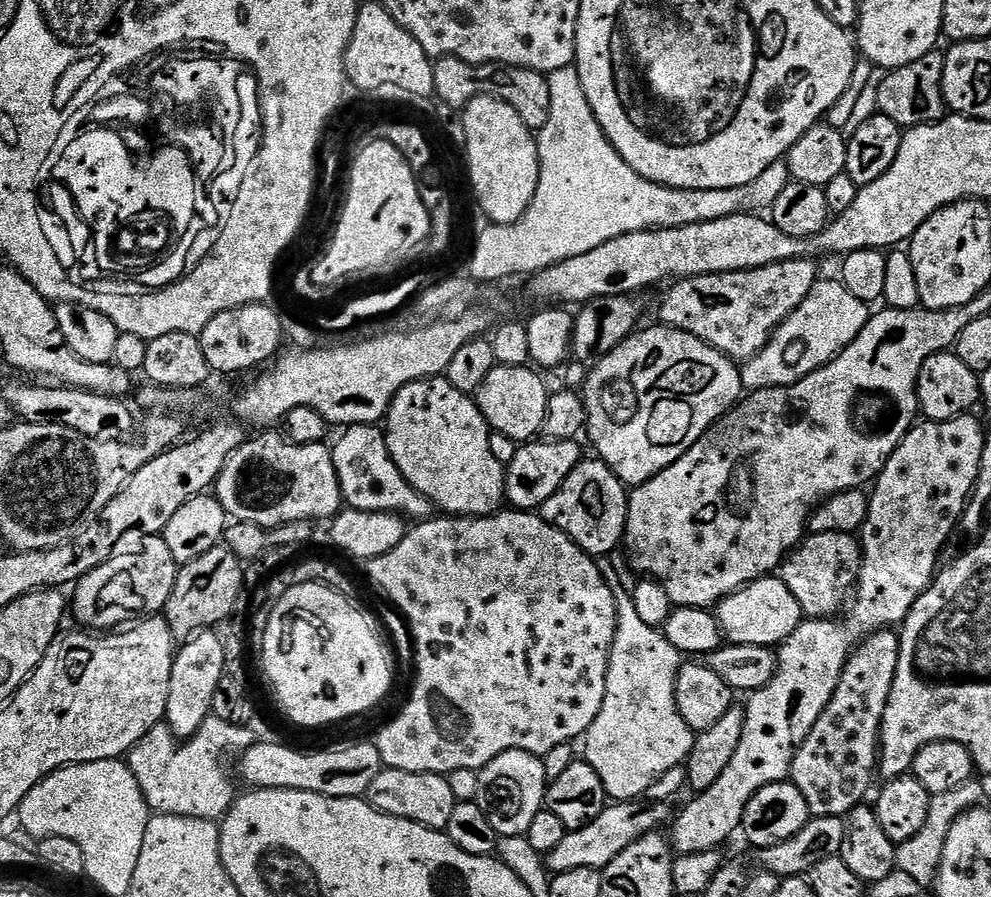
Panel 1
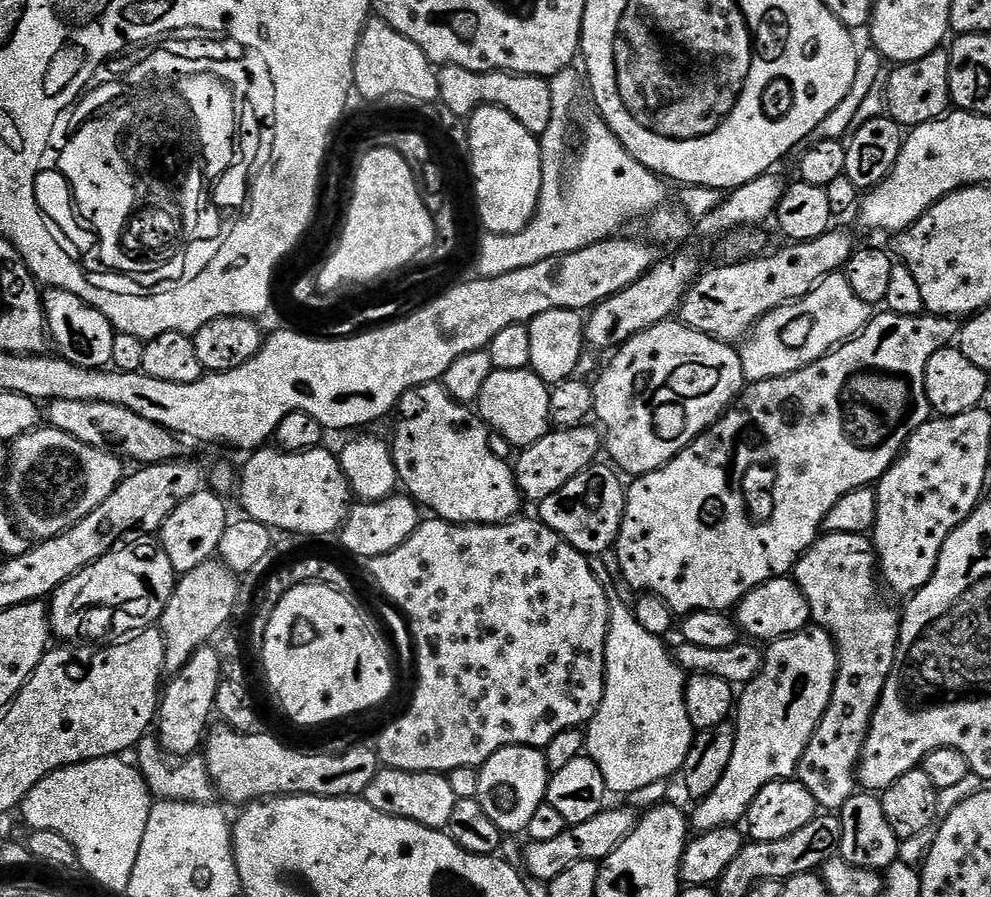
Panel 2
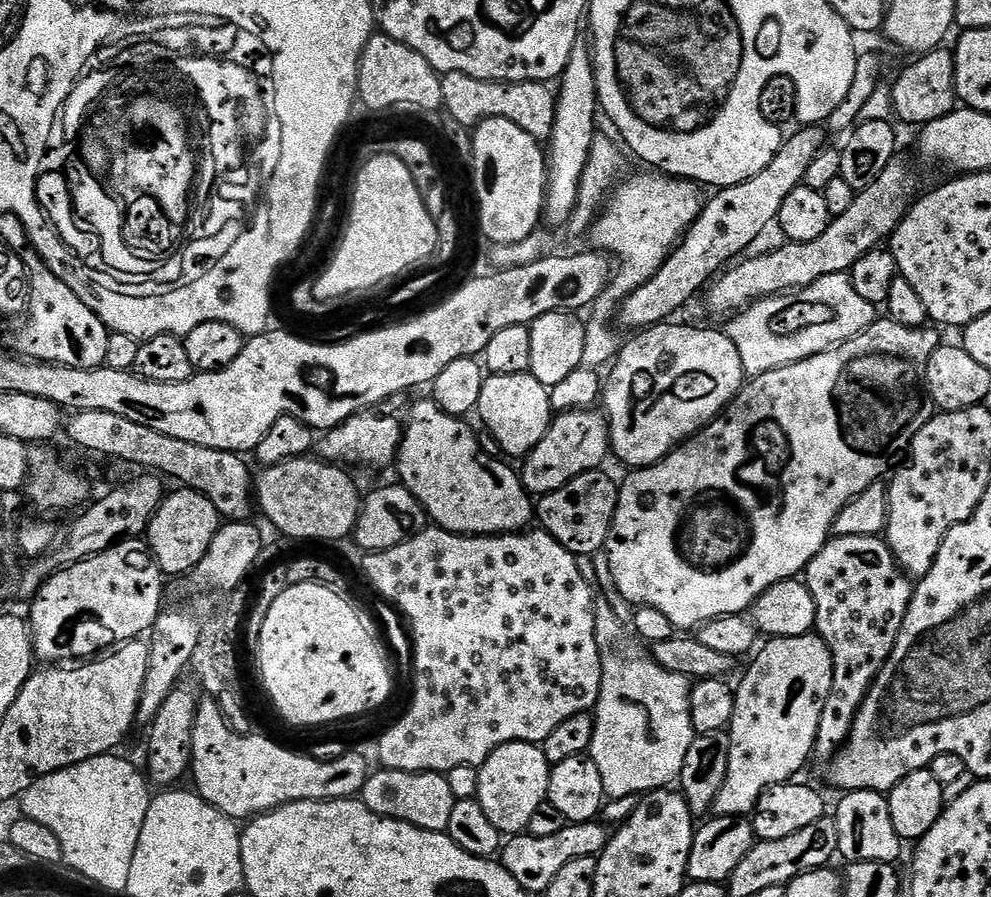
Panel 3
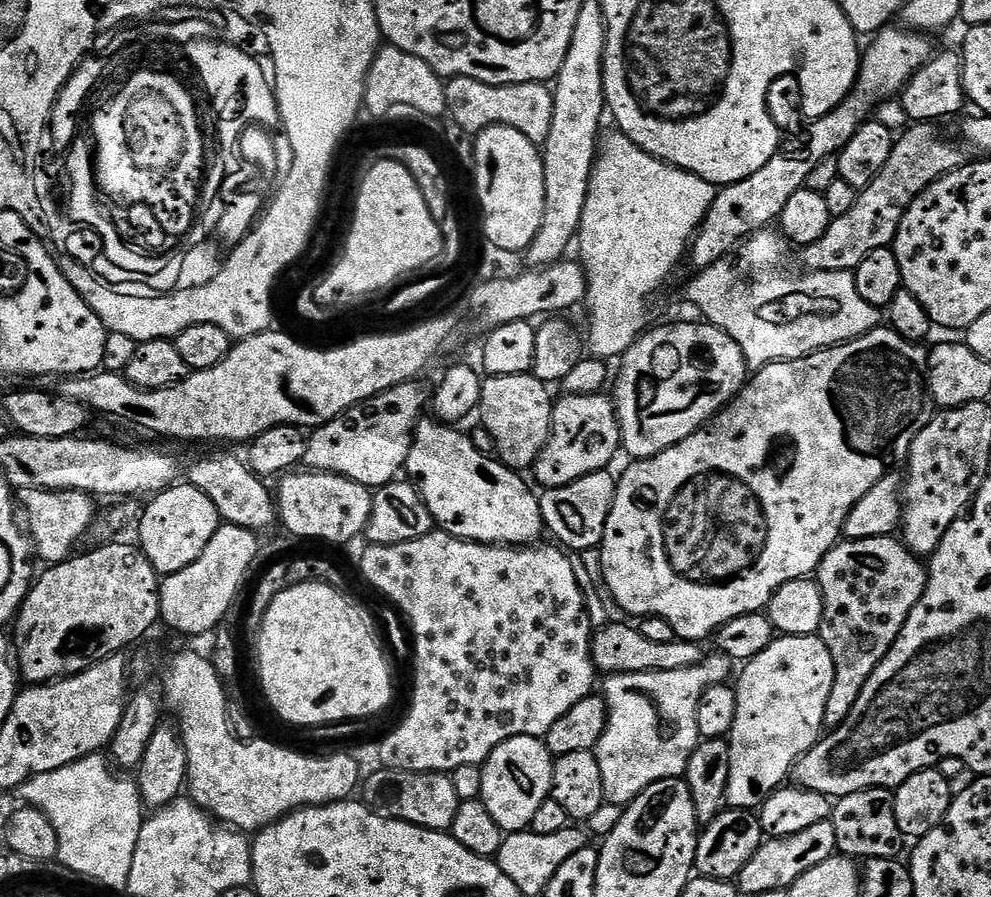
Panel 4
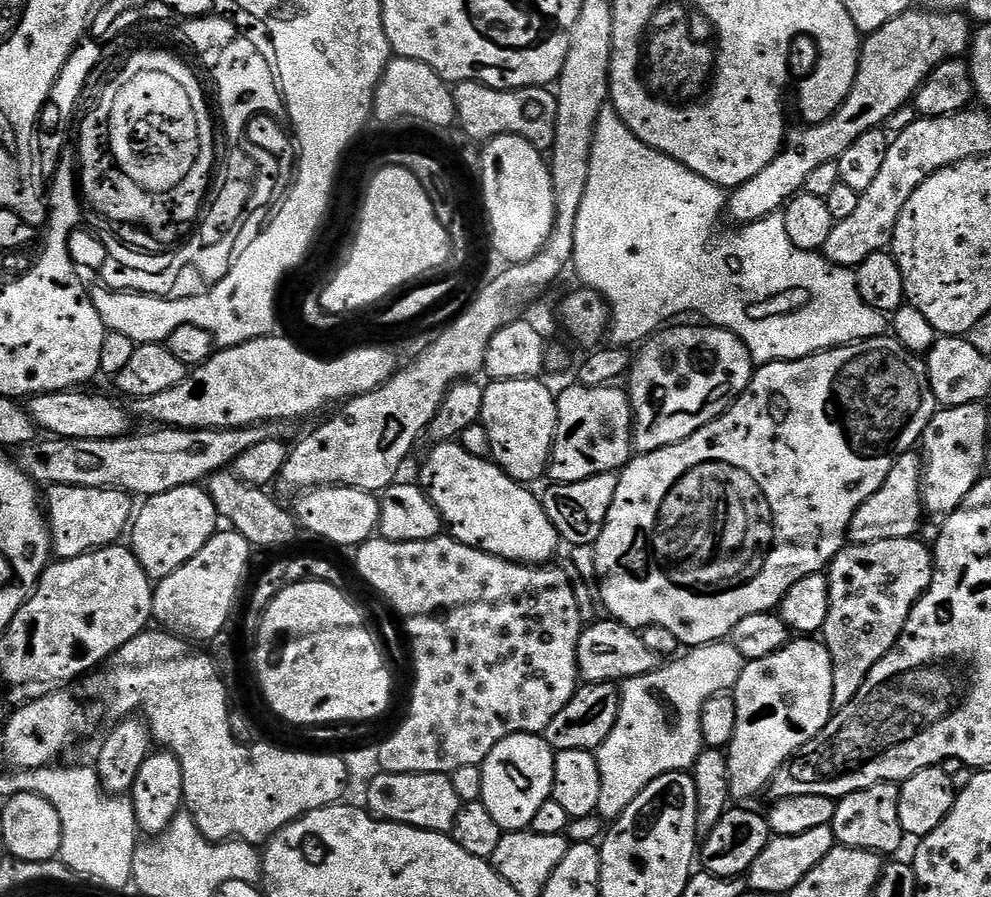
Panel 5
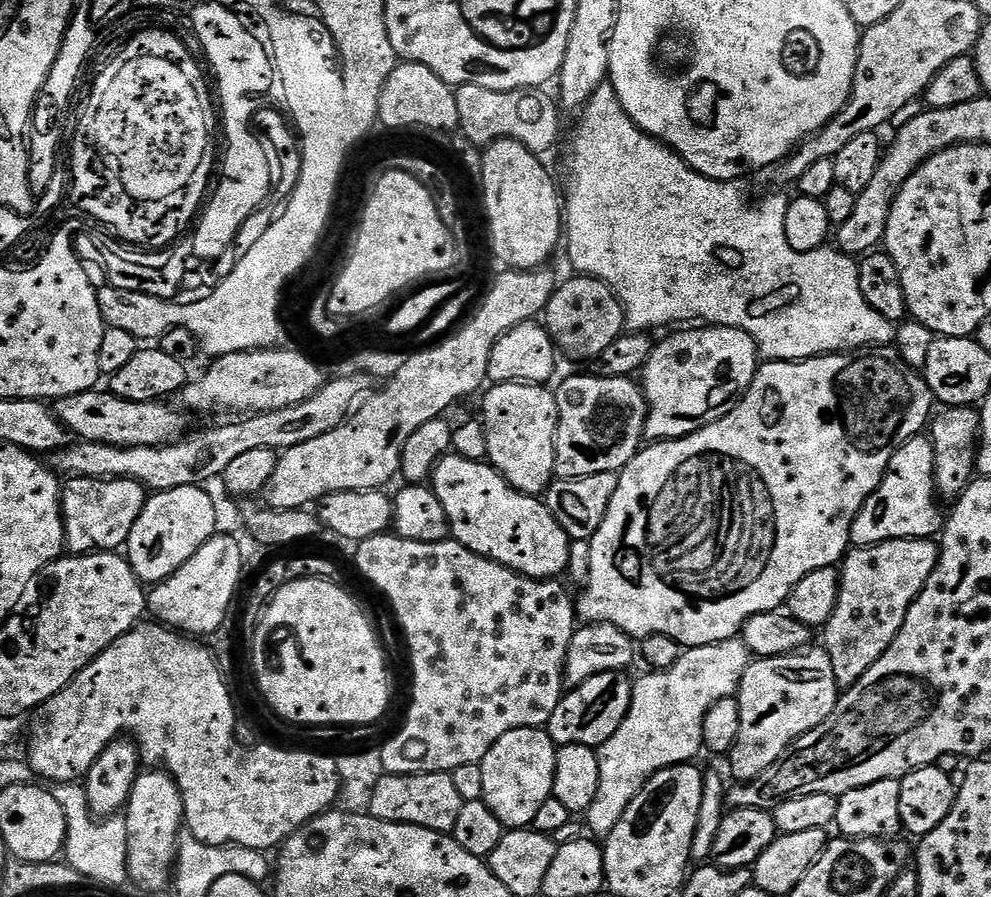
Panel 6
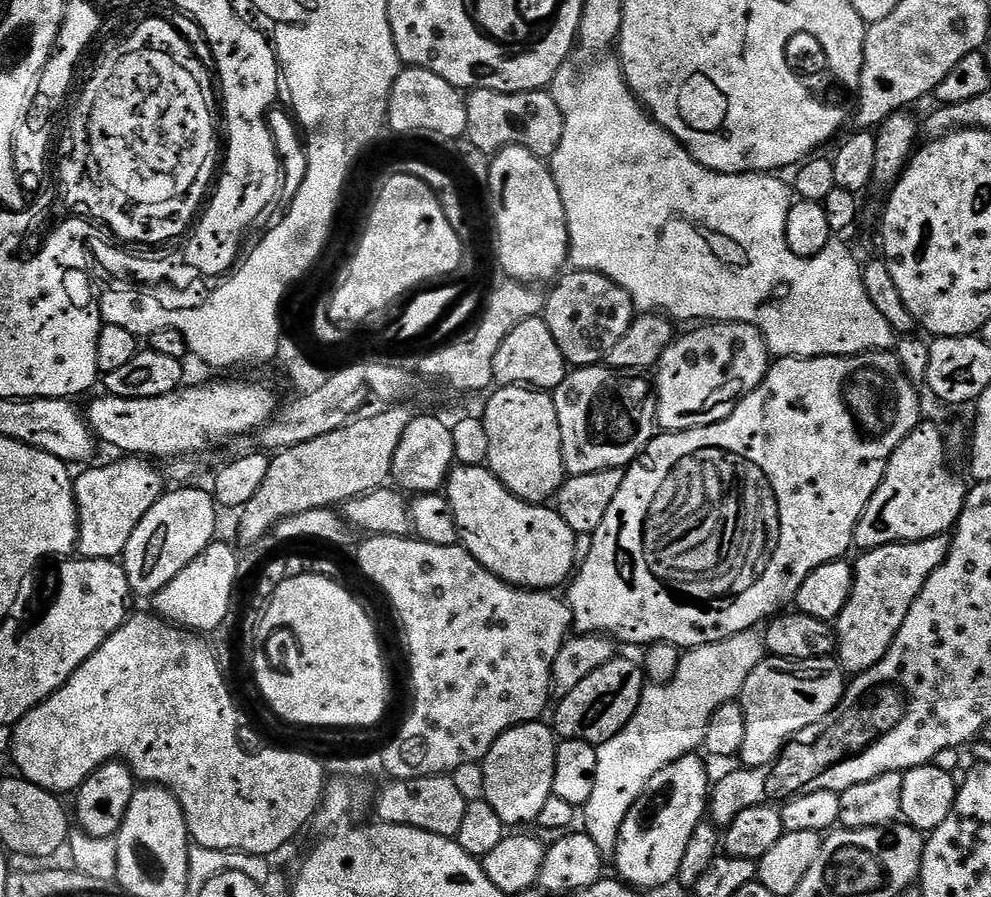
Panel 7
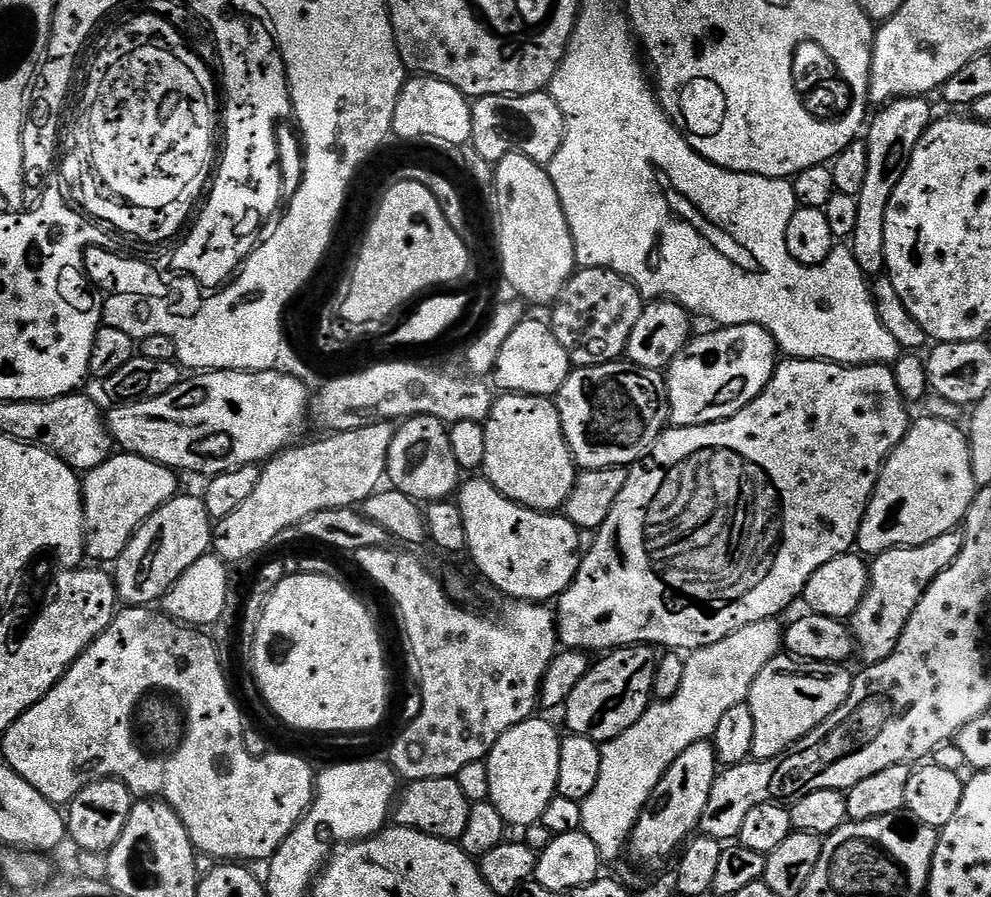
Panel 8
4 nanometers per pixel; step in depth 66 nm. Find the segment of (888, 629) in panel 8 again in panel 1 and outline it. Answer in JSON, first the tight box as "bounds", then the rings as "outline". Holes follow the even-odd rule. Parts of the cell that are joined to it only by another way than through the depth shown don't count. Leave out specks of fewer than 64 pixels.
{"bounds":[782,532,900,817],"outline":[[[847,532],[812,534],[788,553],[782,565],[782,579],[790,594],[798,598],[798,606],[805,617],[826,620],[837,615],[848,591],[857,587],[861,563],[862,548],[855,535]],[[895,631],[876,632],[869,640],[862,640],[844,664],[826,710],[822,710],[792,759],[790,782],[802,790],[802,798],[806,798],[813,817],[847,817],[865,803],[864,795],[873,791],[872,779],[878,776],[880,723],[898,670],[900,637]]]}

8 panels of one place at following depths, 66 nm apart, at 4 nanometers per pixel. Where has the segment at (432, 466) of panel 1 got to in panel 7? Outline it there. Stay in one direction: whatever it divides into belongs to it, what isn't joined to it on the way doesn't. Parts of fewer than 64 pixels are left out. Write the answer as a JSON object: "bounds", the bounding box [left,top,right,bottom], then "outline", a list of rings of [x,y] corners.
{"bounds":[446,466,578,590],"outline":[[[487,466],[453,467],[448,473],[446,495],[454,510],[454,522],[458,522],[462,547],[474,559],[482,562],[486,570],[490,570],[507,584],[514,588],[556,590],[560,583],[563,585],[573,575],[578,564],[577,533],[572,532],[570,526],[566,526],[555,507],[528,504],[525,500],[518,499],[514,494],[510,494],[510,490],[506,490],[506,486],[502,486],[500,479]]]}

